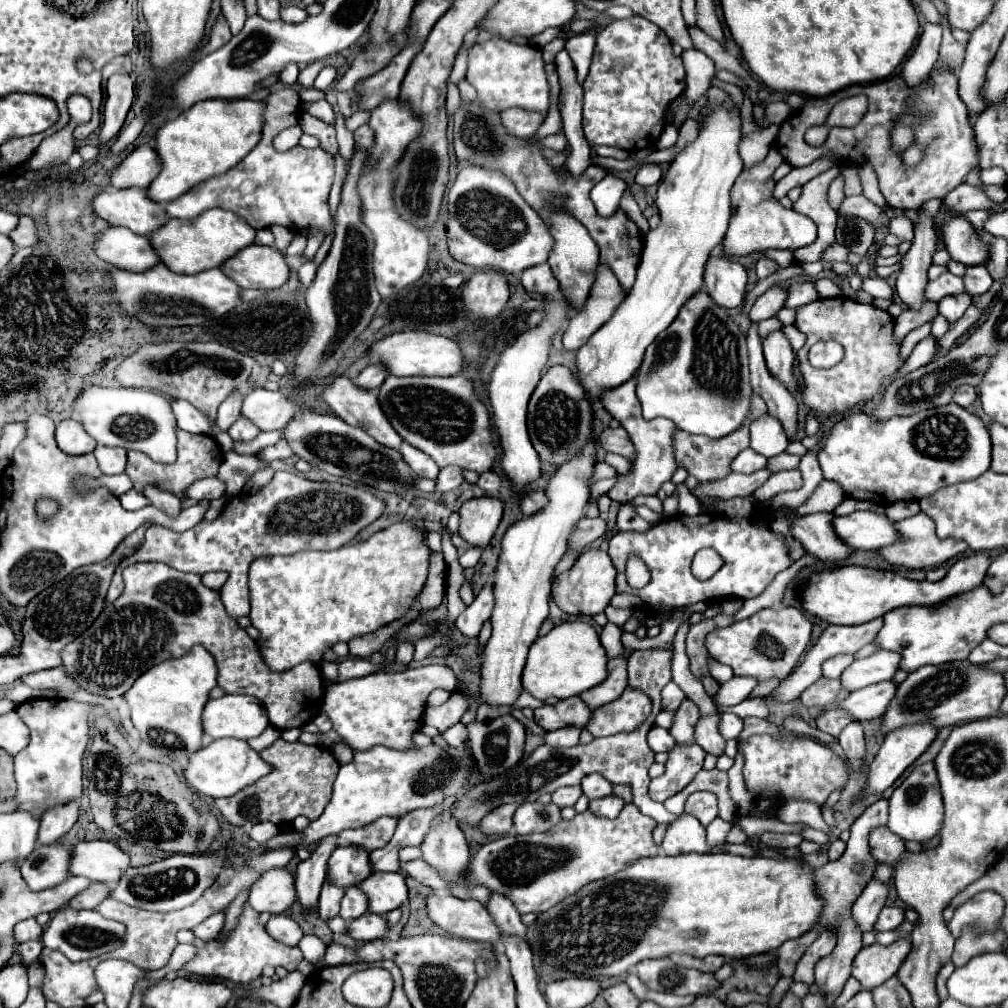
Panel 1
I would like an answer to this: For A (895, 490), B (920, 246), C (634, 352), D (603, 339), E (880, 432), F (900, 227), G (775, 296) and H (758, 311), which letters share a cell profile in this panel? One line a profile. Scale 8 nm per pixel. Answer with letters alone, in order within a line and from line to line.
A E
B
C D
F
G H

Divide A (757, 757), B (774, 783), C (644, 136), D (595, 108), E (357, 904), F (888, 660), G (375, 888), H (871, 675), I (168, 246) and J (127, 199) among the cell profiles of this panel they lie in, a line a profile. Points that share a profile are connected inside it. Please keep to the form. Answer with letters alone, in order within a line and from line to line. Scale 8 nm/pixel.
A B
C D
E
F H
G
I
J

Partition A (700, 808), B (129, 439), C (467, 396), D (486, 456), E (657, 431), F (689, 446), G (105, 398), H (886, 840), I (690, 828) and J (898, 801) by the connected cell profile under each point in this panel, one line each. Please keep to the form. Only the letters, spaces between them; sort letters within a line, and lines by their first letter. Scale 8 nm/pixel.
A
B G
C D
E
F
H
I
J

